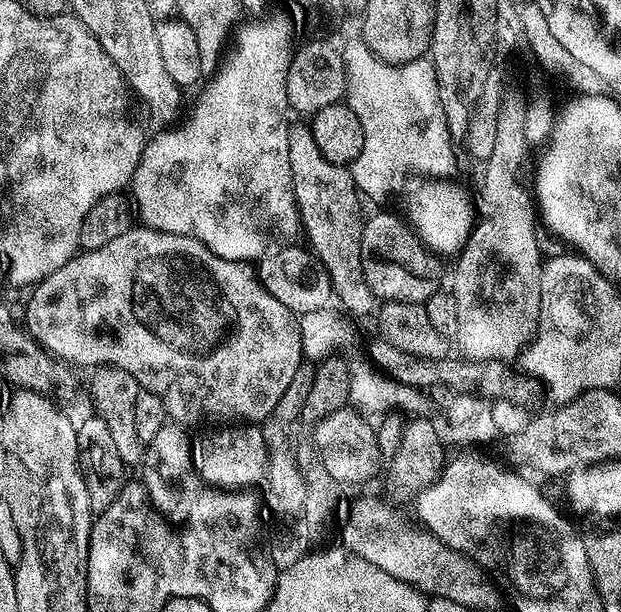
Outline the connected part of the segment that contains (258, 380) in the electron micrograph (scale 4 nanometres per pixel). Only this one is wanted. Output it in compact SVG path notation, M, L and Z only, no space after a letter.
M131 227L123 235L119 235L119 239L103 243L103 247L78 252L77 256L63 263L59 271L51 271L47 279L32 286L29 295L29 302L25 305L23 328L49 356L56 357L66 366L93 365L92 367L112 367L127 371L127 375L131 375L141 384L142 390L163 395L168 420L182 427L205 425L208 421L213 427L225 427L230 423L262 423L275 411L275 405L291 385L295 373L303 369L301 330L295 314L262 288L254 270L246 262L223 259L193 237L163 233L157 229Z

